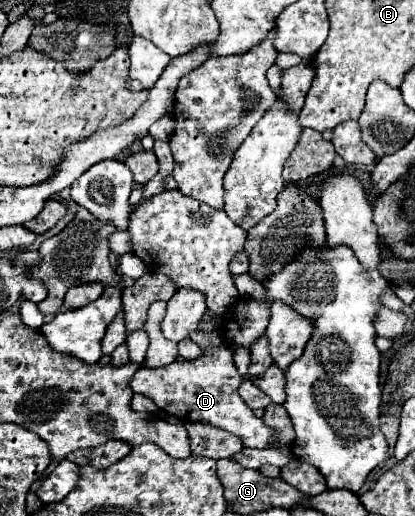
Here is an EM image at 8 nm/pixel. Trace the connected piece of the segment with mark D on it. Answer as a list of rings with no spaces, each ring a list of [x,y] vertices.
[[[222,346],[218,350],[202,352],[202,356],[196,360],[172,362],[170,366],[154,370],[140,368],[130,380],[130,388],[138,394],[148,396],[164,414],[176,416],[180,422],[212,424],[238,436],[246,448],[276,448],[290,454],[288,444],[276,442],[276,430],[266,426],[264,420],[258,418],[254,410],[246,406],[246,402],[242,402],[238,394],[242,380],[244,378],[238,374],[232,360],[232,350],[228,346]]]

